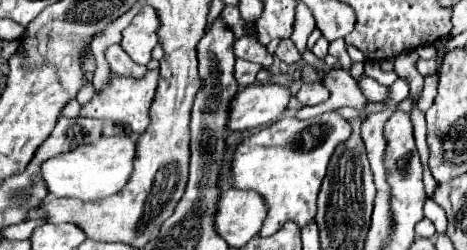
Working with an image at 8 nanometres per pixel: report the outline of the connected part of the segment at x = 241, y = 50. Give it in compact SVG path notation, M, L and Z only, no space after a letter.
M244 36L244 38L236 40L234 42L234 54L236 54L236 58L258 62L264 68L270 68L270 64L272 64L272 56L266 52L266 48L262 44L258 44L254 40L254 36Z

